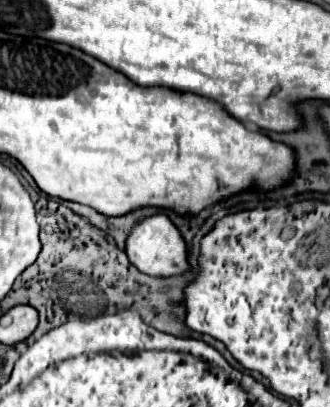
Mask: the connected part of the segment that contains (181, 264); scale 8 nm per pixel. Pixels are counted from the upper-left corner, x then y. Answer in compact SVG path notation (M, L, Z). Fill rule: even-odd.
M164 213L150 215L136 221L136 225L132 227L126 239L126 255L132 261L132 265L136 265L142 273L154 275L154 277L170 277L188 269L186 243L180 231L172 225L172 221Z

